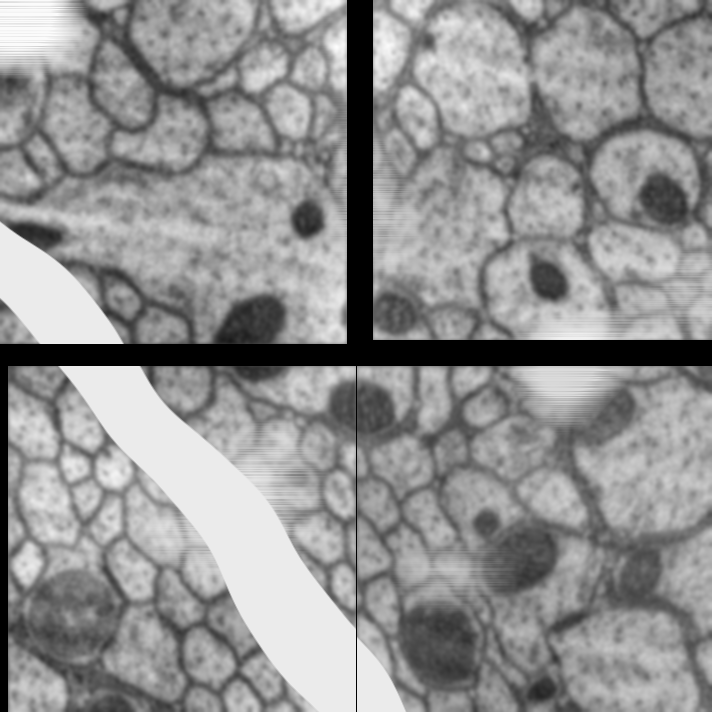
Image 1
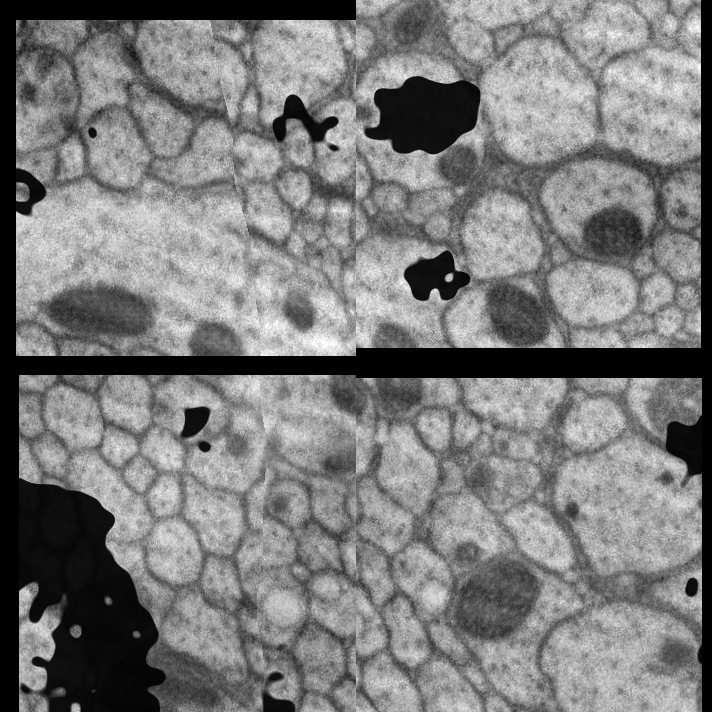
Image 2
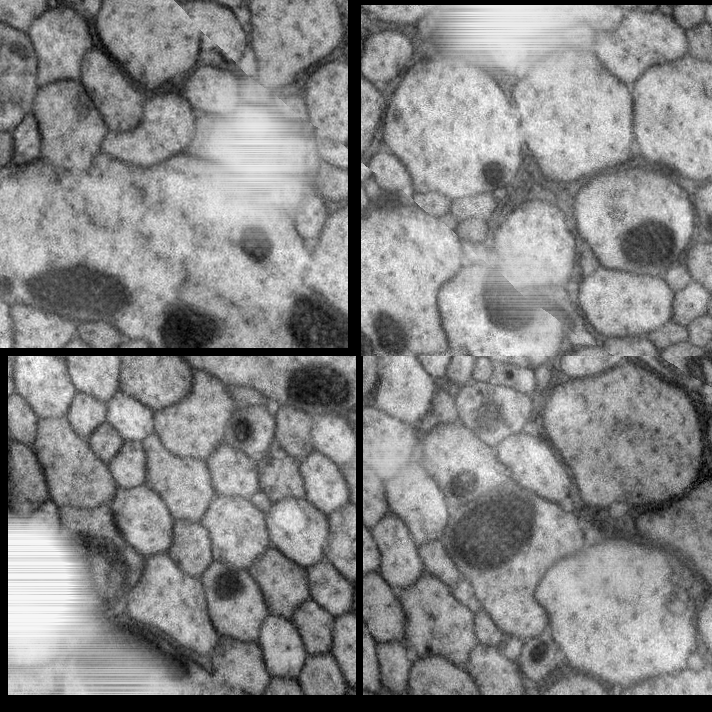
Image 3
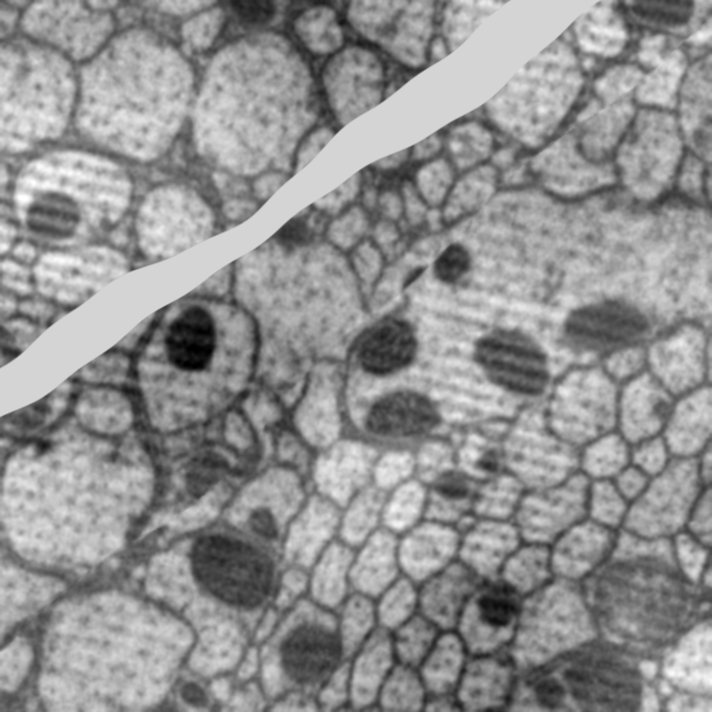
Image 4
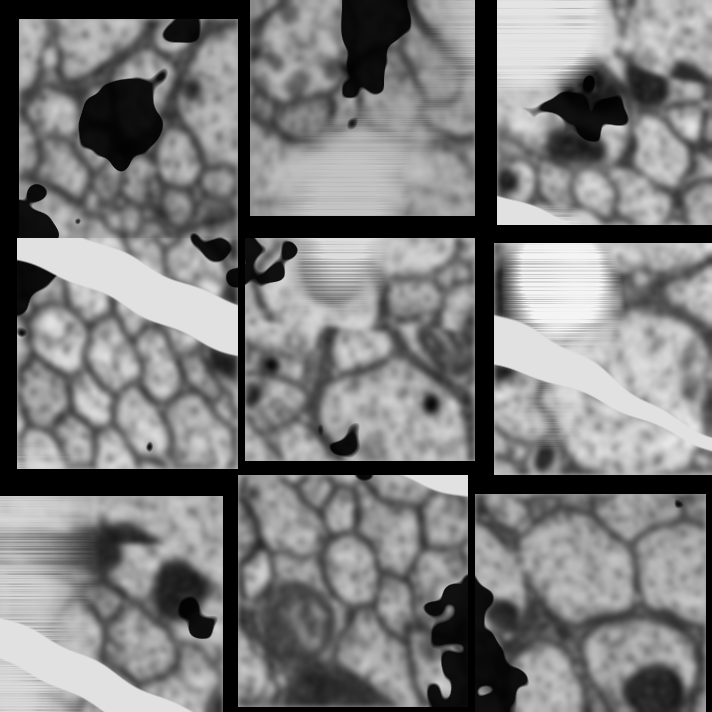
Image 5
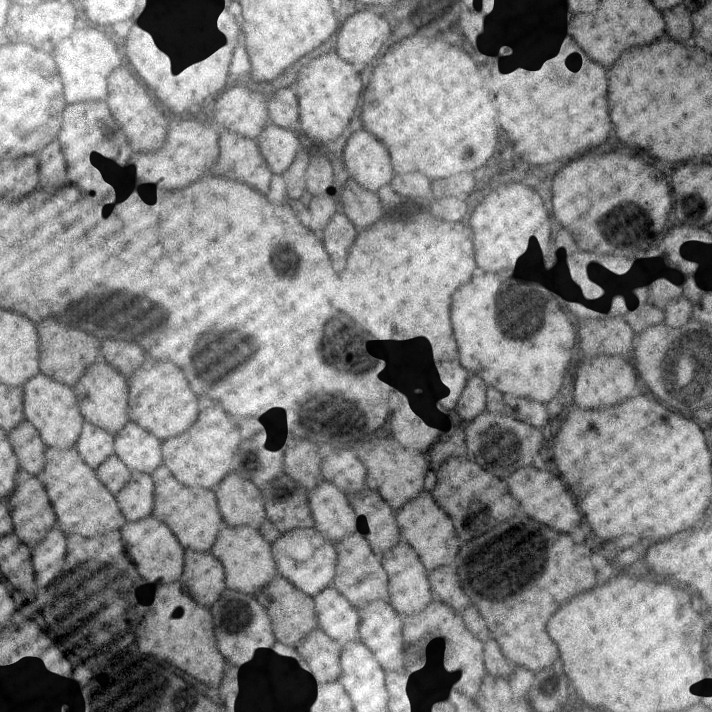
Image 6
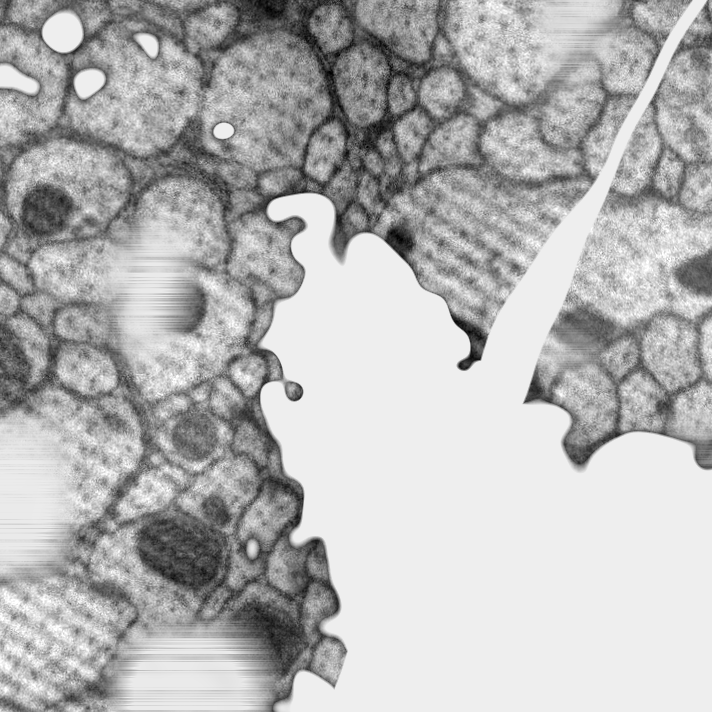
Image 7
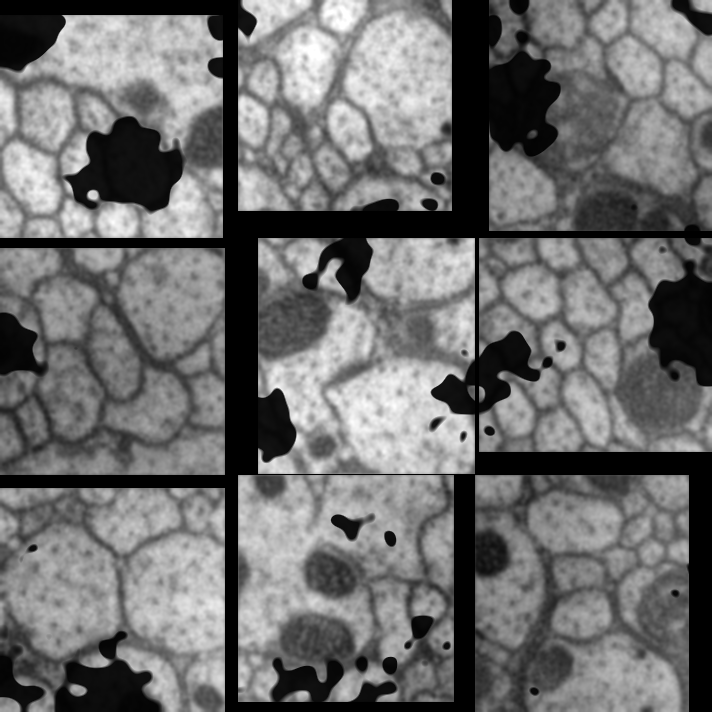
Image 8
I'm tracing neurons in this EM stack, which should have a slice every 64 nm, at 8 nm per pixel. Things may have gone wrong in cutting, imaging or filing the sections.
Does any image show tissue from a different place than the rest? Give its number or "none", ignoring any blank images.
none

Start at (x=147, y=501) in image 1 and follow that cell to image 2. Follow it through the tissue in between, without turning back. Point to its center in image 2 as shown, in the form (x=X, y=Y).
(x=219, y=517)

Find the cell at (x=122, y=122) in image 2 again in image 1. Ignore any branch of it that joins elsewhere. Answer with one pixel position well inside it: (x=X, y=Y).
(x=75, y=128)

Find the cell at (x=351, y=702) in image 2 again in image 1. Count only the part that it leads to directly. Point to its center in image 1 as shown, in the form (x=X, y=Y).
(x=261, y=671)

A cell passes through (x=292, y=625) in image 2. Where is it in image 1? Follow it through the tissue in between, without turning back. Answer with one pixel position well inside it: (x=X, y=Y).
(x=203, y=572)

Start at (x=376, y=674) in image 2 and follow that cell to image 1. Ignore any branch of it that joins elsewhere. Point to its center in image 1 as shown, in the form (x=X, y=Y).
(x=379, y=602)

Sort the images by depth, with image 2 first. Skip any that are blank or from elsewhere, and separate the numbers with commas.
2, 5, 3, 6, 4, 7, 8, 1

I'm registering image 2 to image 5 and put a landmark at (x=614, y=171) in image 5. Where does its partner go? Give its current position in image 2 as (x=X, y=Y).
(x=359, y=485)

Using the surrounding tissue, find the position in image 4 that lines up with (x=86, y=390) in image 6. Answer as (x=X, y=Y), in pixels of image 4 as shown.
(x=658, y=403)

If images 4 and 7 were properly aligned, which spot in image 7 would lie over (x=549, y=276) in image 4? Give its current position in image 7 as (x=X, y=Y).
(x=496, y=257)

